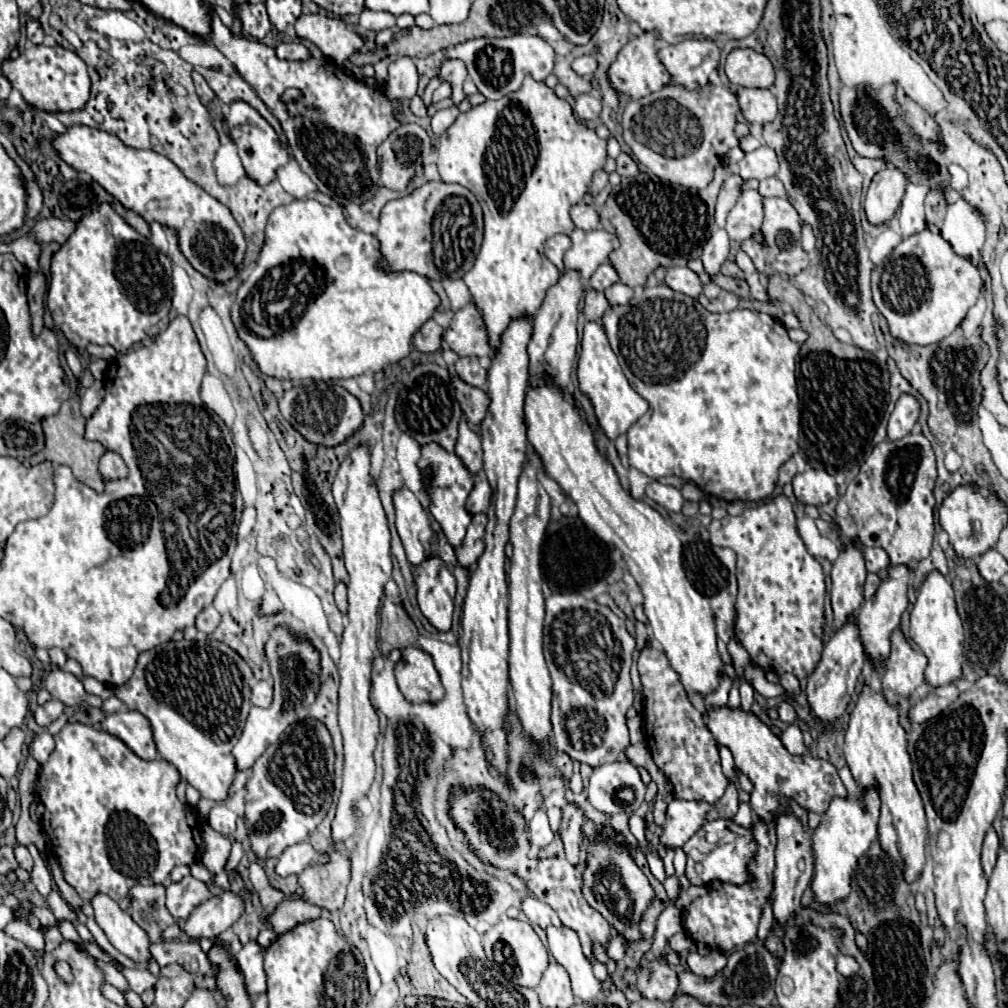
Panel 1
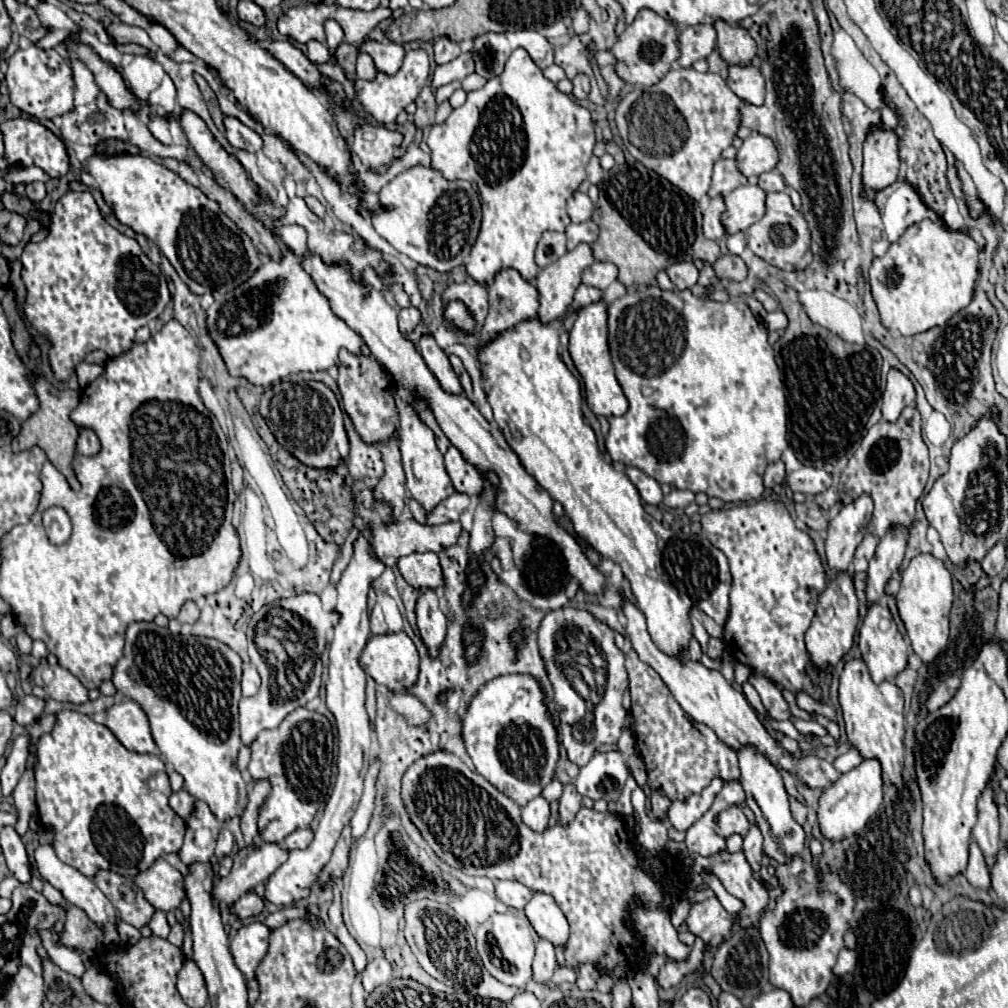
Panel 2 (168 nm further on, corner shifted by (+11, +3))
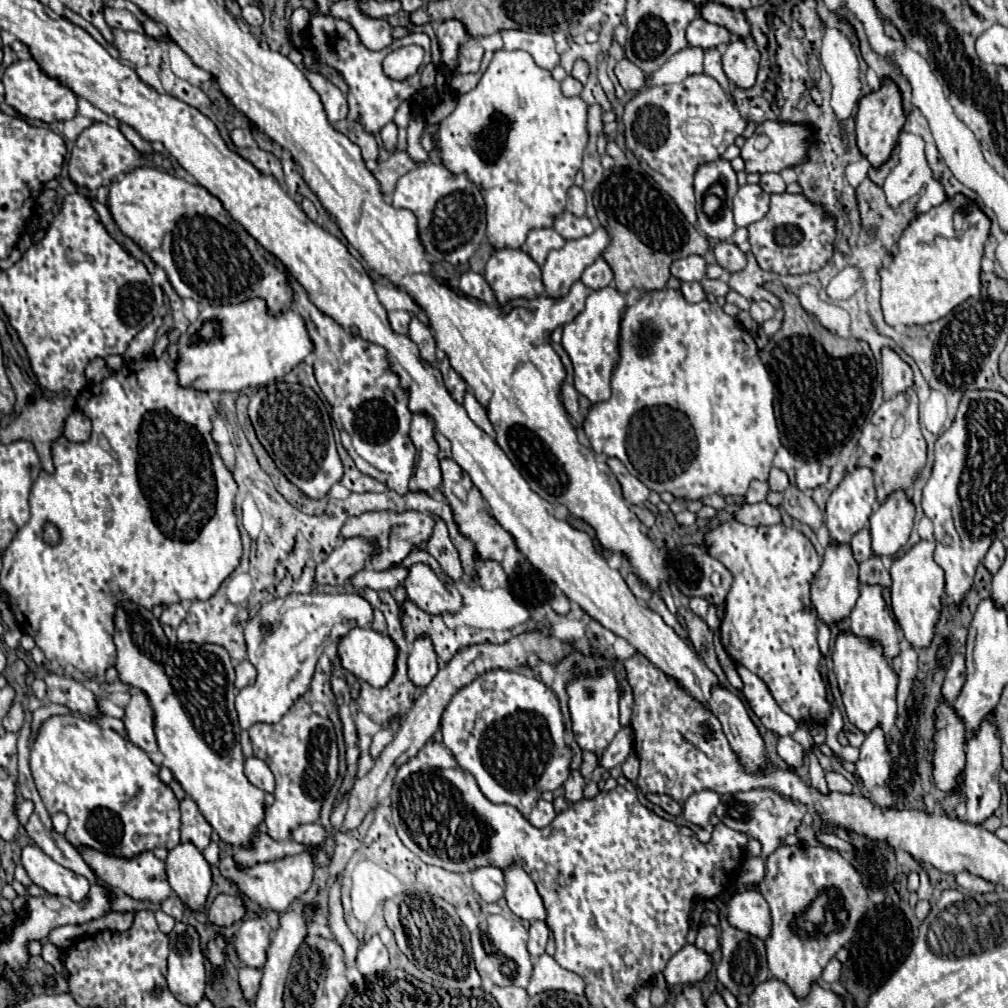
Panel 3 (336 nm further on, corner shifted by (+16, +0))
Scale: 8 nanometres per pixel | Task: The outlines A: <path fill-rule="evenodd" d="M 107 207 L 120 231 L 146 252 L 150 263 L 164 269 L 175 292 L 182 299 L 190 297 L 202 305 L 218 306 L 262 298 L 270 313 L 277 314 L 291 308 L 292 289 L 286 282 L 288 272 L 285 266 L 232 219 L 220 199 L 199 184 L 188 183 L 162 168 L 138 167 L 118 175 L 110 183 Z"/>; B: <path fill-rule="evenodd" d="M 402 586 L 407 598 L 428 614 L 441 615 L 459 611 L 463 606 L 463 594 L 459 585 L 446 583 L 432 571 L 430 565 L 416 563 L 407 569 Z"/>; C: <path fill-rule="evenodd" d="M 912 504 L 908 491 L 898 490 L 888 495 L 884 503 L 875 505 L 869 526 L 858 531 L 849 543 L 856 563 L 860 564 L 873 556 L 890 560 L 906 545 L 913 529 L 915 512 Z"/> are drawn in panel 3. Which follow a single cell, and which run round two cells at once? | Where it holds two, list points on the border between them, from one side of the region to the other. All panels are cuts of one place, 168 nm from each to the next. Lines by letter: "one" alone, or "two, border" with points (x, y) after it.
A: one
B: one
C: two, border (869, 526), (870, 548), (873, 555)

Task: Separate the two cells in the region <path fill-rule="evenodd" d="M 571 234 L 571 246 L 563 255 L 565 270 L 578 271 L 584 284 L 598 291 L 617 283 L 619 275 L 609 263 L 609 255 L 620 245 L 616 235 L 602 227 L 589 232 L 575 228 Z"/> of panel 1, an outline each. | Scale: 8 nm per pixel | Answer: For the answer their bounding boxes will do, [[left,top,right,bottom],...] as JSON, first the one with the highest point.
[[563,227,620,284],[587,262,619,291]]

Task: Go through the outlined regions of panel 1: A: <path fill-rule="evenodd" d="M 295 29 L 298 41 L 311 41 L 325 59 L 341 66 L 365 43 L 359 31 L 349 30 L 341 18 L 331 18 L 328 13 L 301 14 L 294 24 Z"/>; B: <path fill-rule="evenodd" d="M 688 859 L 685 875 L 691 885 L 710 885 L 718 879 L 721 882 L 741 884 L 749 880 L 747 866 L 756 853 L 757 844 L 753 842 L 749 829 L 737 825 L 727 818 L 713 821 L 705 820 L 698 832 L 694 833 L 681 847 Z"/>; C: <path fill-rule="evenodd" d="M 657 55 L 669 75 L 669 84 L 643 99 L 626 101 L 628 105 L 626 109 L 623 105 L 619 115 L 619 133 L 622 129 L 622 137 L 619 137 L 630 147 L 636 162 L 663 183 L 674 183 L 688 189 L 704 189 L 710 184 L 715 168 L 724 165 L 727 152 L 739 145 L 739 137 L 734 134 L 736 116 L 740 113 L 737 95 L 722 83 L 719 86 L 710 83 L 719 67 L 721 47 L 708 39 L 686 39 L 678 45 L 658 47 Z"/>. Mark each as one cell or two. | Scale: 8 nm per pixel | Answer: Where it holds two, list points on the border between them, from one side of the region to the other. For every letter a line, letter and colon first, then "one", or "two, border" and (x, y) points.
A: one
B: one
C: two, border (710, 83), (693, 90), (669, 84)

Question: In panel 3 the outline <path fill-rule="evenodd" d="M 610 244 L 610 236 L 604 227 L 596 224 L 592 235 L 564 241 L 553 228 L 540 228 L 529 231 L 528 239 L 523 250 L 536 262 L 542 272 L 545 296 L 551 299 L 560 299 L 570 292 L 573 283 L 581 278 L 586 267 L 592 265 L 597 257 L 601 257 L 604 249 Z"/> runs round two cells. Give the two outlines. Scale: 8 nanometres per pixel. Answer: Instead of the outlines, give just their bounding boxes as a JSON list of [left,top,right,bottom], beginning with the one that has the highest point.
[[541,224,609,300],[523,228,566,268]]

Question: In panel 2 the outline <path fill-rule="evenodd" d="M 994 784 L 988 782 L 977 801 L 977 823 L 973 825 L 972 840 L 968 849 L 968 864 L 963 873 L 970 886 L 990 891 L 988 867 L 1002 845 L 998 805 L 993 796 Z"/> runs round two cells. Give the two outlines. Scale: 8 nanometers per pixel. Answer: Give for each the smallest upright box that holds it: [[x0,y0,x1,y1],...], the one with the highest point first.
[[972,780,1003,866],[963,839,990,891]]

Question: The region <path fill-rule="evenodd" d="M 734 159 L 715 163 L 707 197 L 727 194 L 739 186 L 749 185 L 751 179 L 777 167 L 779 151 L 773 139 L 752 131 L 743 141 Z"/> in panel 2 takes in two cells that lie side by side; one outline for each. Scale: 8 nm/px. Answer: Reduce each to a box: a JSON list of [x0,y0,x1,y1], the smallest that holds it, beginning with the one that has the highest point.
[[734,131,780,180],[707,159,751,197]]

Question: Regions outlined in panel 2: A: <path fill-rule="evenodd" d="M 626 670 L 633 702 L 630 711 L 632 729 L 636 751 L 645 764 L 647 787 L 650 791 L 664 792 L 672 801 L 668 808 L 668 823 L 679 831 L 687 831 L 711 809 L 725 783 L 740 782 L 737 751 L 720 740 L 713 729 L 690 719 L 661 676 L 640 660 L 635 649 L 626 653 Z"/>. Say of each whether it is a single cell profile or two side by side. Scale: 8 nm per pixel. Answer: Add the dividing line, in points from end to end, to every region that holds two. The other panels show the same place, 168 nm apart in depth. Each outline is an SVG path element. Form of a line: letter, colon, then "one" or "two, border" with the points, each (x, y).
A: two, border (726, 782), (723, 779), (714, 777), (700, 791), (689, 795), (685, 799), (672, 801)

